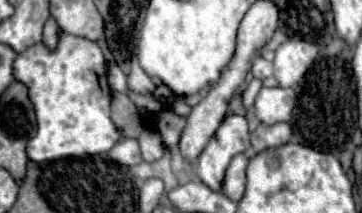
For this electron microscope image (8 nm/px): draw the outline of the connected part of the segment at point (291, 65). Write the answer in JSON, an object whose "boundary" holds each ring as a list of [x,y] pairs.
{"boundary":[[[302,39],[286,41],[276,49],[274,57],[274,77],[278,79],[280,87],[294,87],[298,85],[310,65],[318,55],[316,45],[310,45]]]}

